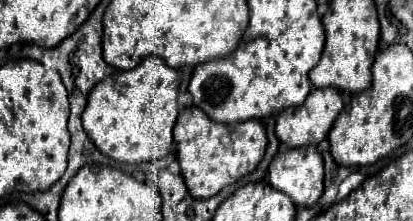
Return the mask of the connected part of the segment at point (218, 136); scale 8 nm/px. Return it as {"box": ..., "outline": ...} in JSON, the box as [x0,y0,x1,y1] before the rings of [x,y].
{"box":[173,107,267,199],"outline":[[[185,107],[173,129],[177,143],[177,157],[185,185],[195,199],[217,195],[225,185],[239,181],[253,173],[267,149],[267,135],[261,121],[243,121],[239,125],[223,125],[211,121],[201,109]]]}

